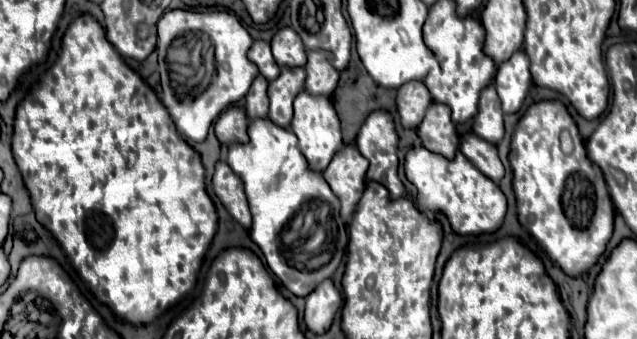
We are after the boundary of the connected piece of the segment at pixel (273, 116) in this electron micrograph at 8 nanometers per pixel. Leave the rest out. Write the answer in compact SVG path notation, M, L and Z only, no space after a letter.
M281 67L277 79L269 81L269 119L281 127L289 127L293 117L293 97L305 85L303 67Z

